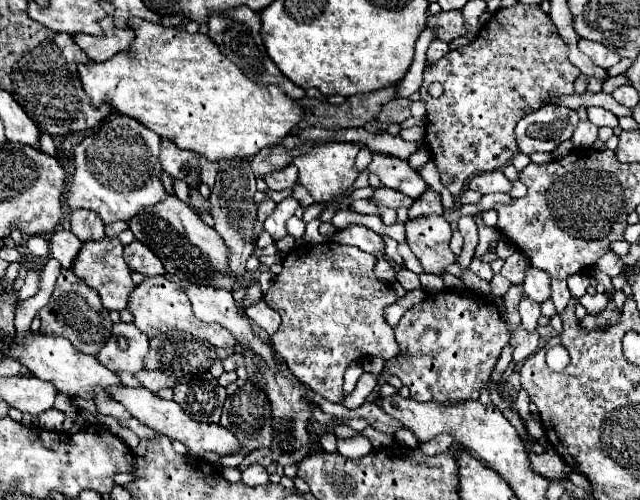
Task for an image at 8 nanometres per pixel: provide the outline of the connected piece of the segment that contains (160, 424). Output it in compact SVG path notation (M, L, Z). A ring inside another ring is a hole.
M119 386L119 388L111 388L111 392L107 392L109 398L113 398L115 402L123 404L125 410L137 418L141 424L145 424L147 428L155 430L157 434L165 434L169 436L171 440L179 440L183 442L187 448L189 448L189 454L193 456L203 456L205 452L213 452L213 454L219 454L219 456L225 456L225 454L235 454L241 450L241 444L237 442L237 438L223 426L219 424L203 424L203 422L195 422L191 420L183 408L173 402L173 400L161 400L157 394L145 390L145 388L125 388L125 386Z

